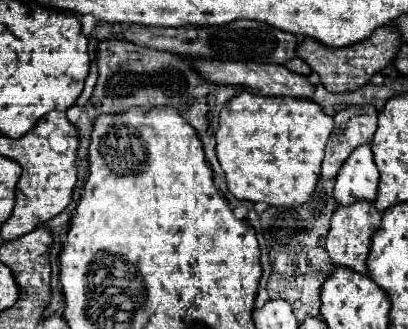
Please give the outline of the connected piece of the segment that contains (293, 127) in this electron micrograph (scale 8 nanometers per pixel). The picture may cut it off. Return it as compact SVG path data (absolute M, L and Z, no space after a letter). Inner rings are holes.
M241 92L223 106L217 130L217 160L225 172L229 192L237 200L265 202L279 208L303 206L317 186L331 132L333 118L313 98Z

